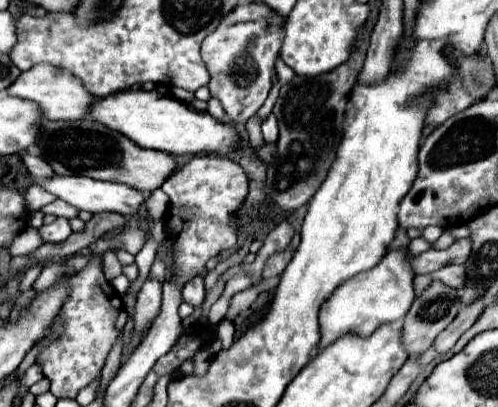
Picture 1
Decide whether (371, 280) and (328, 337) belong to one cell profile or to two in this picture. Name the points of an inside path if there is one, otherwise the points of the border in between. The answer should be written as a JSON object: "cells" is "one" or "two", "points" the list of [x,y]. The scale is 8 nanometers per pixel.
{"cells":"one","points":[[349,312]]}

